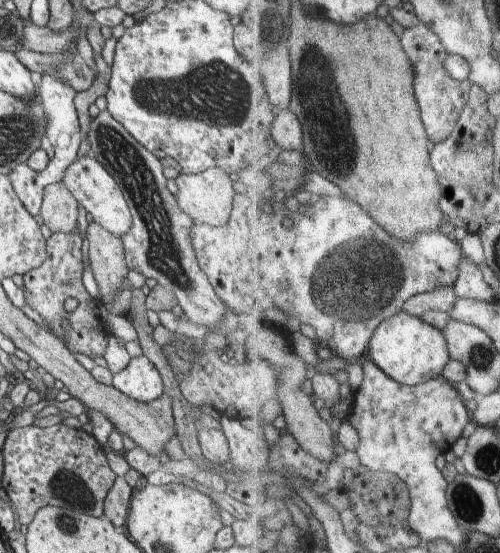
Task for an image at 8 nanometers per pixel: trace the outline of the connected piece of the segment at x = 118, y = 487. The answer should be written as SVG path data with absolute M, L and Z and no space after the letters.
M117 475L112 488L106 495L104 501L104 516L114 524L114 526L123 530L128 518L128 511L130 508L130 501L135 489L130 487L128 482Z

